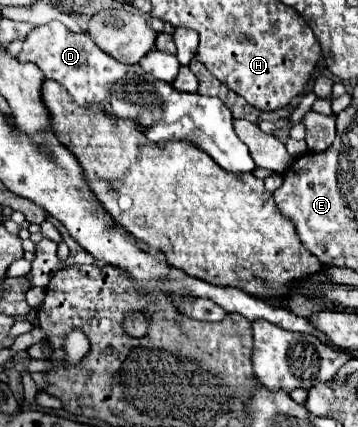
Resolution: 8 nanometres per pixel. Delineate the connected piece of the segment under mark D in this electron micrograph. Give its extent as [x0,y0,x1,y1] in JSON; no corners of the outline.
[17,21,255,173]

